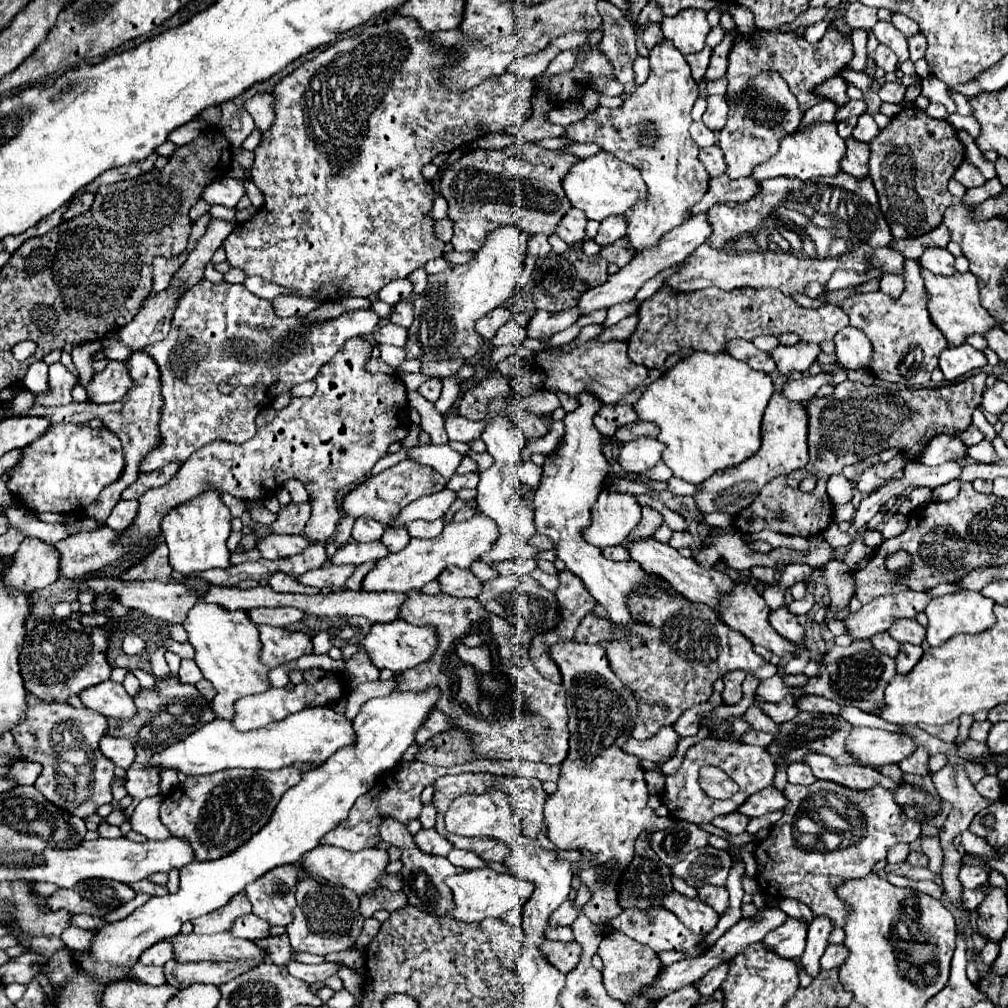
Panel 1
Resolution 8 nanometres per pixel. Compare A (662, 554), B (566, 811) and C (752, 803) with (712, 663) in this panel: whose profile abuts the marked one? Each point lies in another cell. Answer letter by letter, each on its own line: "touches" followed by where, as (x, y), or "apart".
A: touches (696, 601)
B: touches (616, 675)
C: apart

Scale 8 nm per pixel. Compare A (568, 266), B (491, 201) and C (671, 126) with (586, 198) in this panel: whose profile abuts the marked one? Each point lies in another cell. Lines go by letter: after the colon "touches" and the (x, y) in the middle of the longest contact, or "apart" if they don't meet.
A: apart
B: touches (561, 184)
C: touches (633, 168)

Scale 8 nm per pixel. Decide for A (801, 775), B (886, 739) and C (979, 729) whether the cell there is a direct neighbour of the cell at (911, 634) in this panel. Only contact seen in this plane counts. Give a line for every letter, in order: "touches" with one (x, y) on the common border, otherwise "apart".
A: apart
B: apart
C: apart

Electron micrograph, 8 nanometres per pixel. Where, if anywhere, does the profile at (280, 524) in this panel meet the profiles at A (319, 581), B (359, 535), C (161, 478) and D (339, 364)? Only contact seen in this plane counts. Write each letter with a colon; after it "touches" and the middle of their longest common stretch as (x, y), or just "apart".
A: apart
B: apart
C: apart
D: touches (308, 518)

